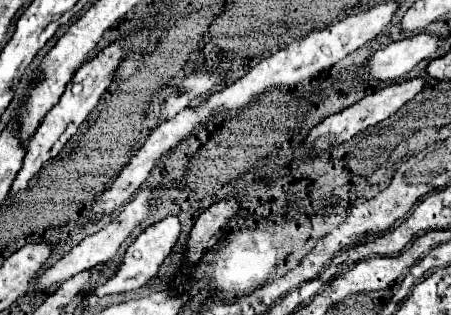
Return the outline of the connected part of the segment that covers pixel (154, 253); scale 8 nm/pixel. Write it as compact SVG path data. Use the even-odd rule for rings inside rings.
M166 217L158 223L154 223L152 227L144 229L138 239L126 249L124 255L124 263L120 265L120 269L116 271L116 275L112 279L108 279L104 285L94 289L94 295L98 297L106 297L106 295L116 295L116 293L124 293L124 291L134 291L140 289L146 281L150 281L152 277L158 275L162 263L166 261L166 257L172 253L178 237L180 237L180 219L178 217Z

